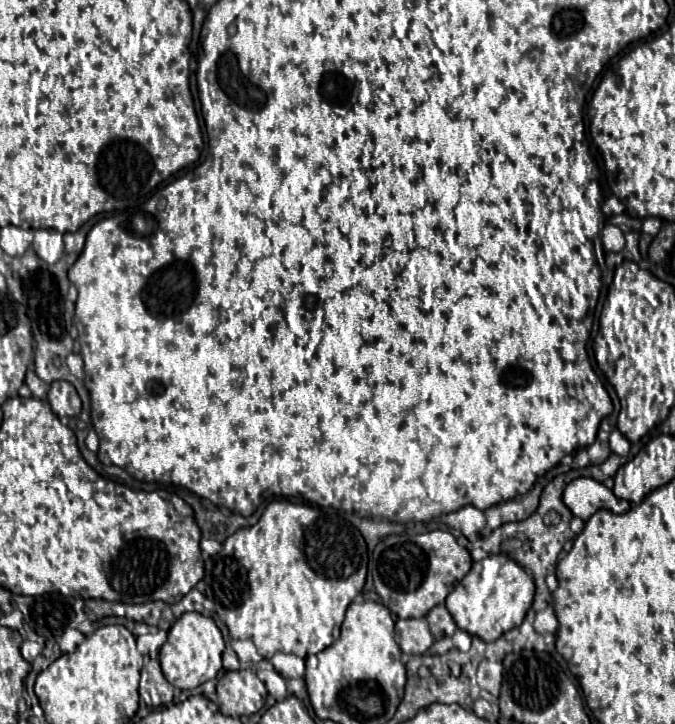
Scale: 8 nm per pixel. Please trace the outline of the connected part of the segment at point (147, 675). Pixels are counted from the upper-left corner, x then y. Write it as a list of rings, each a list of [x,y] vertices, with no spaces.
[[[152,659],[149,666],[142,669],[139,695],[148,706],[154,708],[173,701],[174,687],[166,680],[157,659]]]

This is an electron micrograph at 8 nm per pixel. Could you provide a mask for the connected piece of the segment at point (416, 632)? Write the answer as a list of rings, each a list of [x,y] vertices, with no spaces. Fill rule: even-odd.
[[[408,618],[396,622],[396,642],[405,654],[421,655],[434,644],[426,618]]]

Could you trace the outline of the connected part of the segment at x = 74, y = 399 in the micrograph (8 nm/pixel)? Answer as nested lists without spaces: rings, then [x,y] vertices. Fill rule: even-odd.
[[[64,380],[50,384],[48,402],[52,406],[52,412],[58,418],[74,418],[82,410],[82,402],[80,402],[80,396],[76,394],[76,388]]]

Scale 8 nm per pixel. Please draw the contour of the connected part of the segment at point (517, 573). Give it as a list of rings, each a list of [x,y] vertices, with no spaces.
[[[490,554],[472,564],[472,570],[448,594],[446,608],[458,628],[482,638],[484,642],[492,642],[514,626],[520,626],[532,602],[534,580],[524,572],[524,568],[520,568],[520,564],[516,564],[516,560],[512,560],[510,556]]]

